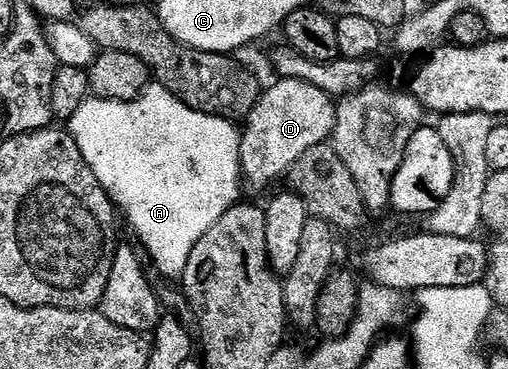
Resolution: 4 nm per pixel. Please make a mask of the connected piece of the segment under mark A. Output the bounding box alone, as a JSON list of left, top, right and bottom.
[67,86,243,277]

